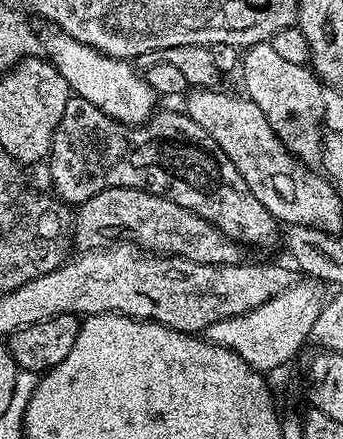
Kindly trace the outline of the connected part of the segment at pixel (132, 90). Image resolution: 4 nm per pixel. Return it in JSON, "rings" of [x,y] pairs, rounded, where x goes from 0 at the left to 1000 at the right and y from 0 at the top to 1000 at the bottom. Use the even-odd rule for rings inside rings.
{"rings":[[[192,73],[152,75],[134,93],[131,123],[192,180],[201,205],[219,219],[251,226],[327,273],[376,289],[408,289],[440,273],[461,223],[382,141],[309,128],[257,100],[219,91]]]}

